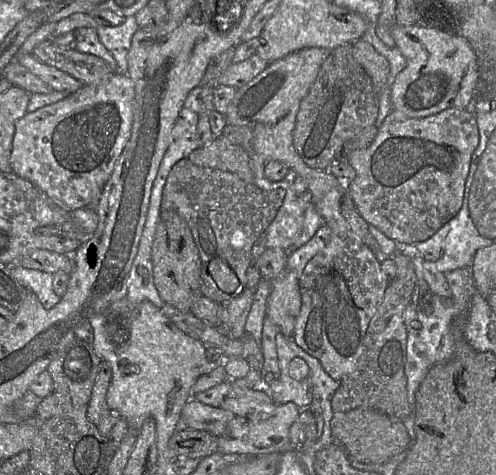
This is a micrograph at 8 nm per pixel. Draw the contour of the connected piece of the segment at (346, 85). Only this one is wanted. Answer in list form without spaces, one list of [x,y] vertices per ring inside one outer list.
[[[353,42],[331,50],[300,103],[293,130],[293,145],[298,155],[312,168],[327,169],[349,140],[376,123],[378,98],[371,77],[353,56]]]

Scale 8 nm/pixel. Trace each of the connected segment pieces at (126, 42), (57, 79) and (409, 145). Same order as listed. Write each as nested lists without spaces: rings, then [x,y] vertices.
[[[127,16],[116,26],[98,25],[98,35],[101,42],[112,53],[120,70],[128,71],[128,52],[131,39],[138,30],[135,16]]]
[[[34,54],[22,55],[18,61],[49,84],[53,90],[71,94],[83,86],[83,83],[71,74],[41,61]]]
[[[473,105],[465,109],[448,108],[424,118],[410,118],[393,110],[378,128],[370,146],[349,155],[355,177],[346,182],[347,189],[357,210],[370,225],[400,246],[414,246],[429,239],[460,211],[472,156],[478,145],[479,130]]]

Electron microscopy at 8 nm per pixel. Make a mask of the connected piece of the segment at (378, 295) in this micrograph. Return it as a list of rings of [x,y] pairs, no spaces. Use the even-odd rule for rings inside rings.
[[[332,189],[324,196],[313,196],[311,203],[331,230],[329,243],[309,260],[300,279],[301,307],[296,318],[293,340],[317,358],[324,370],[341,381],[356,365],[364,351],[370,320],[390,284],[373,250],[357,237],[342,214],[342,192]]]

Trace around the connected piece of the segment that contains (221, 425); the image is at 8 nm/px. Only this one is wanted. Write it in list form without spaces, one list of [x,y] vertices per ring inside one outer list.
[[[193,398],[186,402],[181,411],[178,431],[191,428],[220,436],[226,433],[228,424],[234,416],[234,413],[221,407],[206,405]]]

